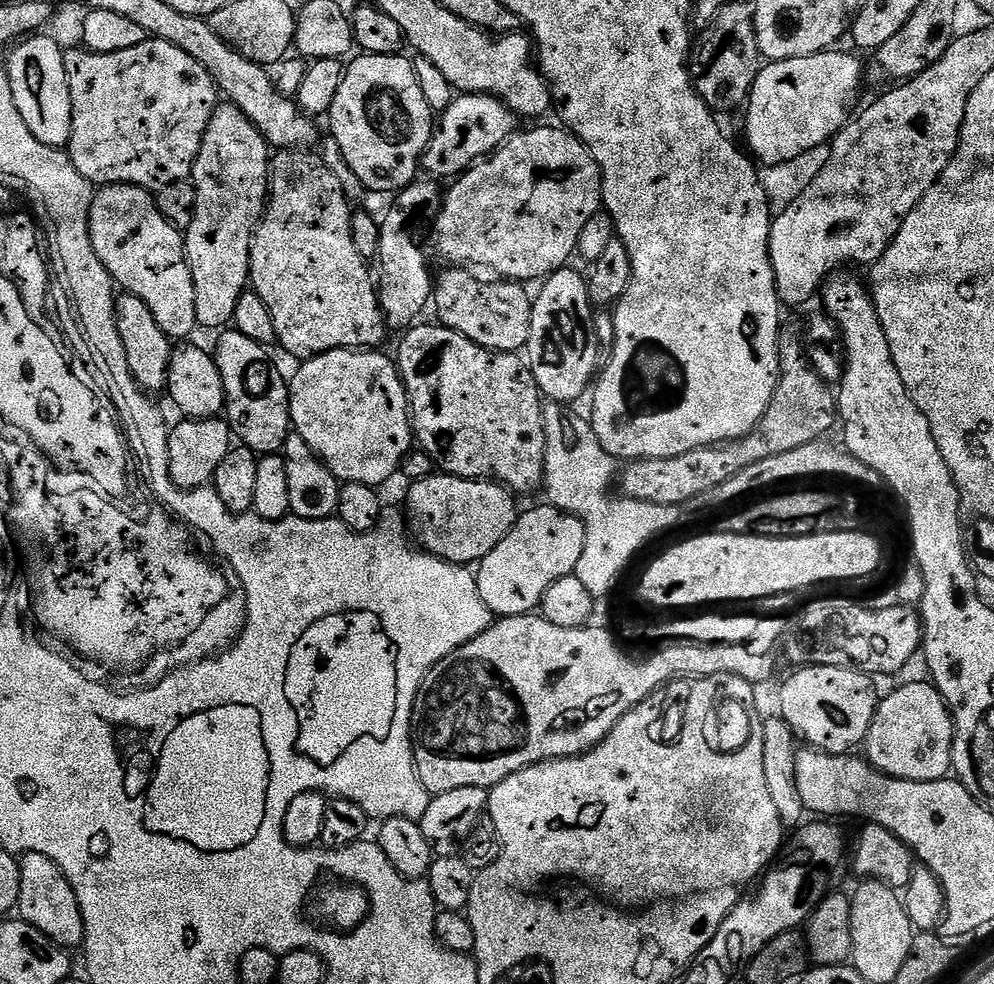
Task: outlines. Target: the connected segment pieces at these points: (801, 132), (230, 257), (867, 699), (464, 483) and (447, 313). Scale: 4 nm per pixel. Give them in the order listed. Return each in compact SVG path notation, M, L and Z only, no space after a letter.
M829 50L826 52L819 52L818 54L810 54L806 58L790 58L789 60L773 60L771 62L765 63L761 67L758 78L754 78L754 86L752 87L752 92L748 95L748 102L746 105L746 113L748 112L748 117L744 120L744 136L748 139L748 144L746 143L746 148L749 153L761 165L770 165L780 162L787 162L792 158L796 158L800 154L806 152L806 150L811 150L814 146L822 146L823 144L829 143L832 137L848 123L850 117L853 115L854 109L852 107L856 104L856 99L860 96L860 83L864 80L864 64L856 56L851 56L848 52L836 52L840 50Z
M228 102L217 107L216 113L210 118L210 126L206 126L206 134L202 138L200 153L196 165L192 167L190 179L196 187L198 202L194 210L194 222L190 222L184 236L184 252L188 256L194 282L196 323L201 329L220 330L233 323L238 300L249 287L252 234L264 214L270 183L270 145L264 135L246 119L241 108Z
M825 664L800 666L780 688L779 715L807 747L817 752L849 755L868 739L870 722L876 713L878 695L873 677L854 668Z
M433 474L425 480L411 481L409 488L412 489L408 492L406 523L415 543L448 564L472 566L484 560L516 524L517 497L511 488L505 488L491 478L467 480Z
M452 266L435 277L434 308L435 319L444 327L470 338L478 346L491 352L519 353L527 349L530 338L530 318L533 297L528 296L527 287L516 282L496 282L483 284L460 266Z

